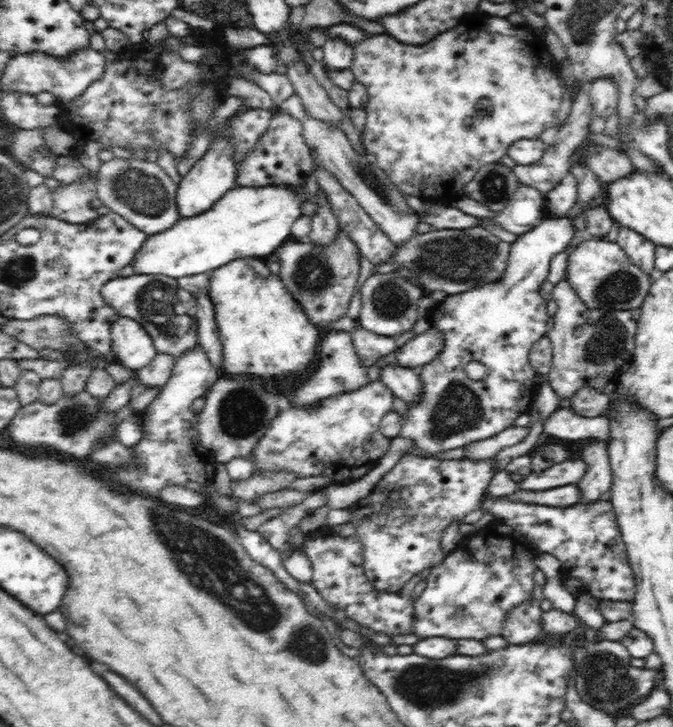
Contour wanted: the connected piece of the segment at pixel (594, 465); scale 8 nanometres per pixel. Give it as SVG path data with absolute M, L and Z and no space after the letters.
M585 439L579 443L579 455L587 464L586 473L577 484L583 495L583 503L595 503L607 497L611 490L613 473L607 442L600 439Z

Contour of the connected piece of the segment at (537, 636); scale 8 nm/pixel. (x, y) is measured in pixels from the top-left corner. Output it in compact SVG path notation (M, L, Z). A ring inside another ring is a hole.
M533 598L515 607L504 621L500 632L508 644L538 642L544 638L541 603Z

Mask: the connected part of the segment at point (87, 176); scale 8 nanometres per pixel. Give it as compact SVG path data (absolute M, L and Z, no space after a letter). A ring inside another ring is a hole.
M93 172L81 174L68 185L60 185L52 191L51 214L72 224L93 222L99 217L92 200L97 197L96 177Z

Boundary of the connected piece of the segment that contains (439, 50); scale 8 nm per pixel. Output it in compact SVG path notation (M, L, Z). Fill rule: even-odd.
M475 12L450 28L448 32L438 34L434 40L422 46L403 44L391 35L371 35L355 46L351 72L356 81L360 81L367 90L367 105L365 106L366 124L362 134L361 144L366 152L376 157L378 168L406 195L416 196L424 201L438 201L450 205L456 198L464 196L463 186L473 180L476 171L488 163L500 163L507 154L508 146L518 140L536 140L545 130L558 125L558 109L562 104L562 85L560 85L560 66L556 63L544 44L543 36L527 26L515 27L507 18L495 18Z

